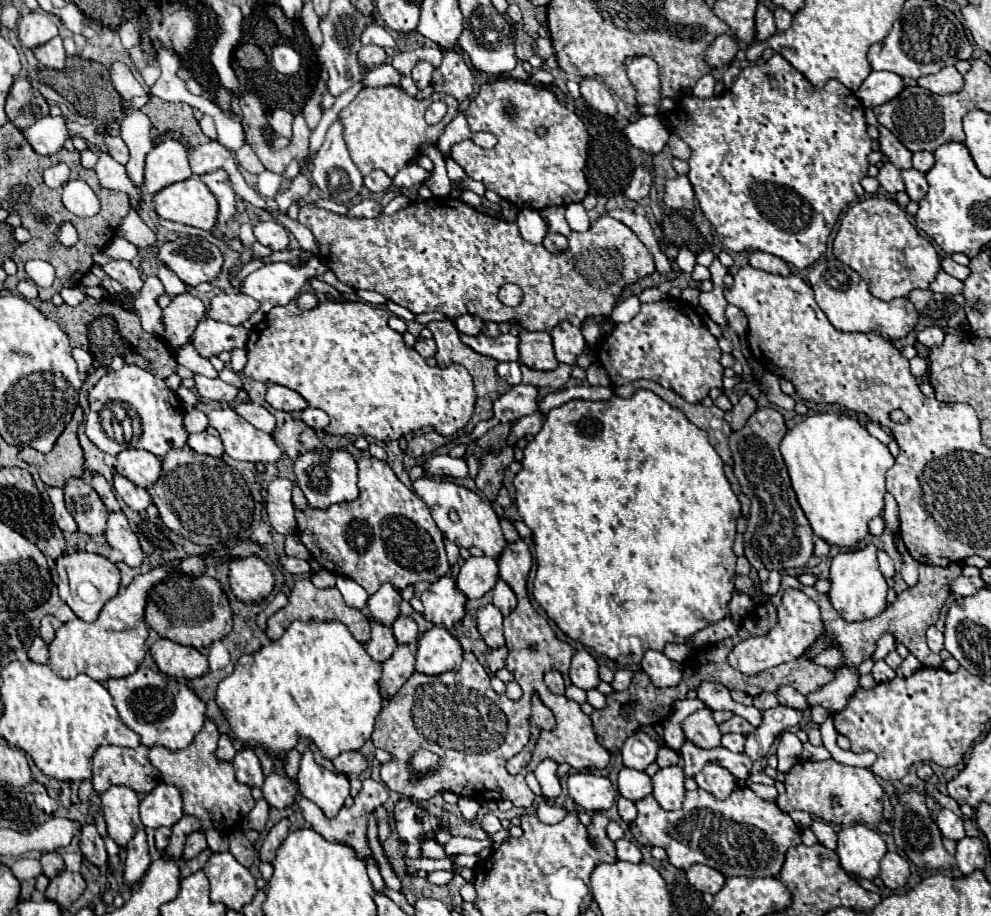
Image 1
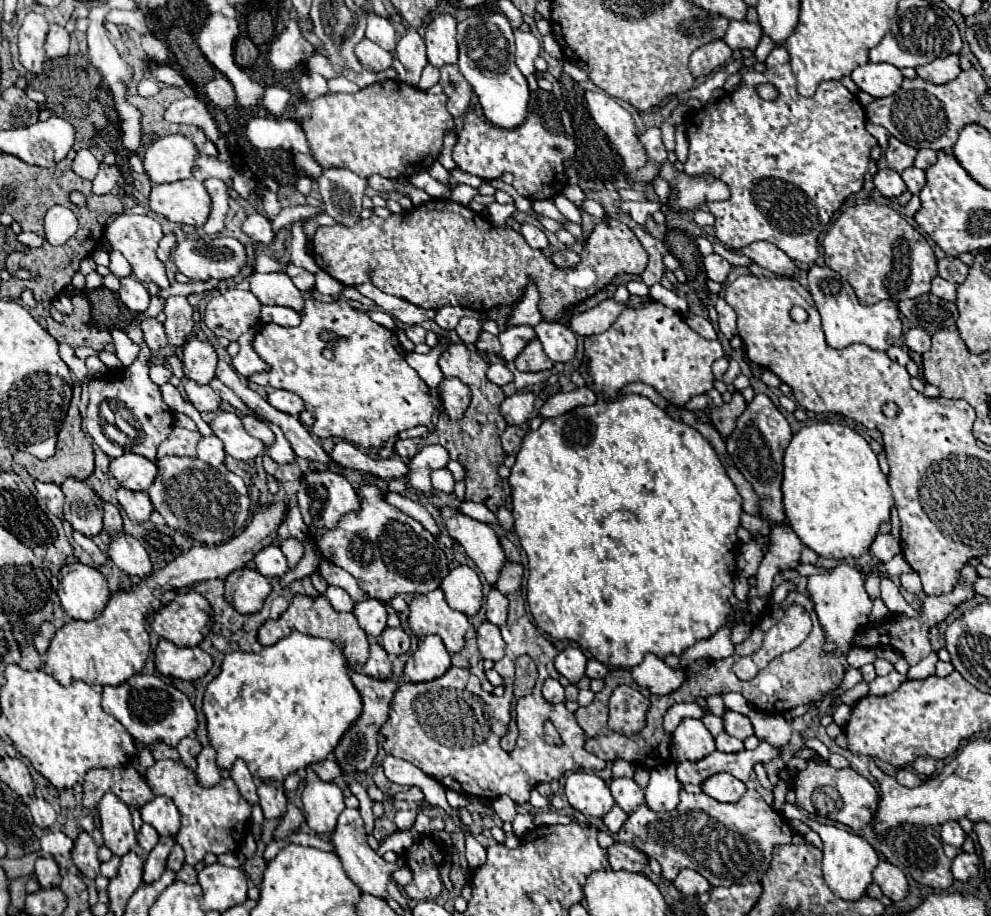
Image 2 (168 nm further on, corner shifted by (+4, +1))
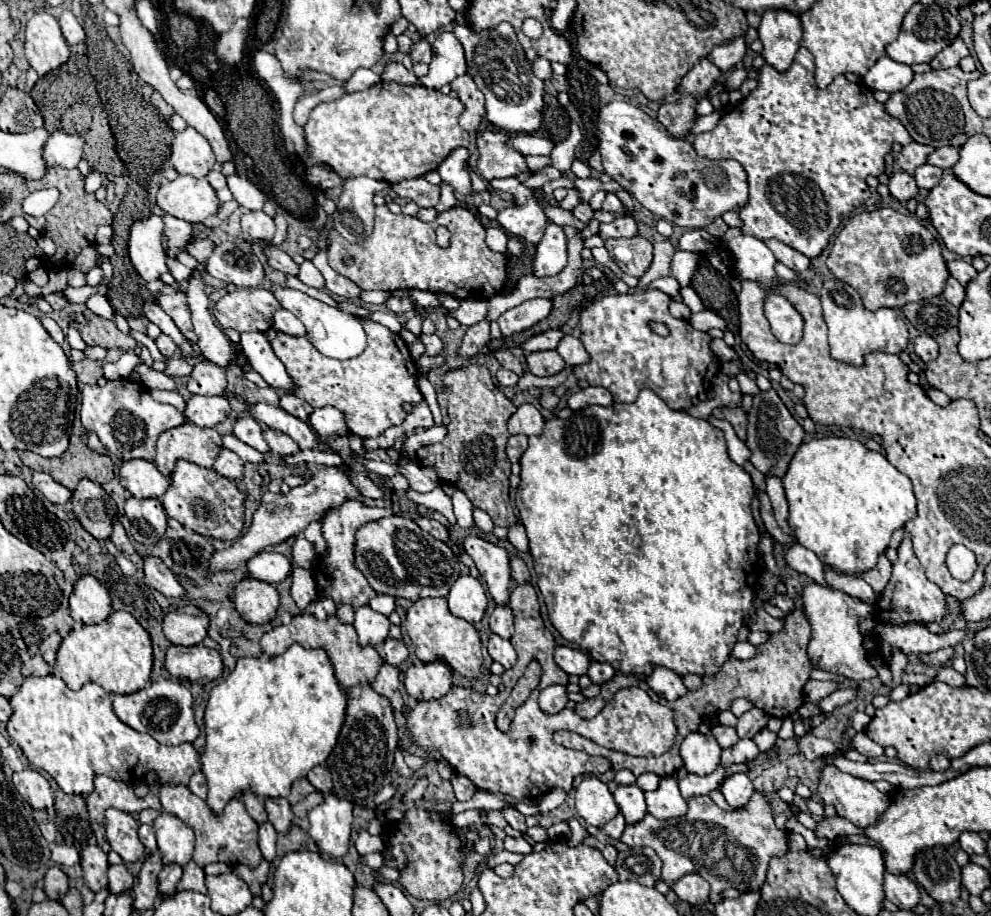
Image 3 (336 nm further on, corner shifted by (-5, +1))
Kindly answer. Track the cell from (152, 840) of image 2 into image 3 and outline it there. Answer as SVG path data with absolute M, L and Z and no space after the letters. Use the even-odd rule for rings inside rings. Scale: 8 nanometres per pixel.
M142 824L142 826L140 826L140 830L138 830L138 834L140 834L140 842L142 842L150 852L156 852L156 850L158 850L156 836L154 836L154 828L152 828L152 826Z

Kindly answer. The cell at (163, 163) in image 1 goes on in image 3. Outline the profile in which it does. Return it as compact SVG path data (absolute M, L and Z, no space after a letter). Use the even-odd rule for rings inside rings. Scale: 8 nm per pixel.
M186 128L184 132L176 132L168 162L178 174L204 178L212 170L216 158L208 140L194 128Z

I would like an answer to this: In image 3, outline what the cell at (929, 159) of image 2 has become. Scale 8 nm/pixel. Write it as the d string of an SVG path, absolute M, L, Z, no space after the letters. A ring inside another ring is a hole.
M944 146L944 148L936 148L930 156L928 156L928 164L938 166L942 170L950 170L956 162L958 162L958 148L954 146Z

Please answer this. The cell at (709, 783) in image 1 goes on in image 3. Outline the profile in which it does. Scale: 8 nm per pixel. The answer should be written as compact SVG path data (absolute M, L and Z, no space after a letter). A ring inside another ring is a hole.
M736 774L736 776L730 776L728 780L724 780L722 784L722 794L726 798L726 802L732 806L732 808L742 808L748 804L750 796L754 794L754 786L752 786L752 780L746 776L746 774Z

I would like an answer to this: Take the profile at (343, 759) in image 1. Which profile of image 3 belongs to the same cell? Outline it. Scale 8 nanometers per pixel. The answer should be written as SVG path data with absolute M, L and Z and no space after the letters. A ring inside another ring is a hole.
M316 766L316 768L312 768L310 774L308 774L308 780L310 780L310 784L312 784L316 790L320 790L322 794L332 792L330 768L326 768L326 766Z

